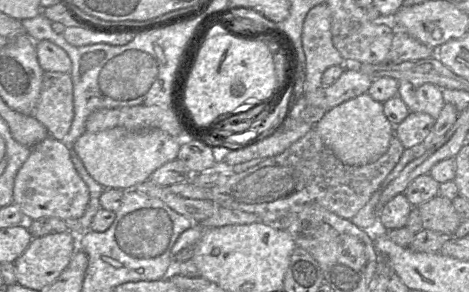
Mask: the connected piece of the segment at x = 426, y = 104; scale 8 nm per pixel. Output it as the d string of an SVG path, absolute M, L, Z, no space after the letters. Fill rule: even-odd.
M398 80L398 95L409 108L410 112L422 112L429 114L434 119L445 104L442 89L431 83L415 86L405 80Z

